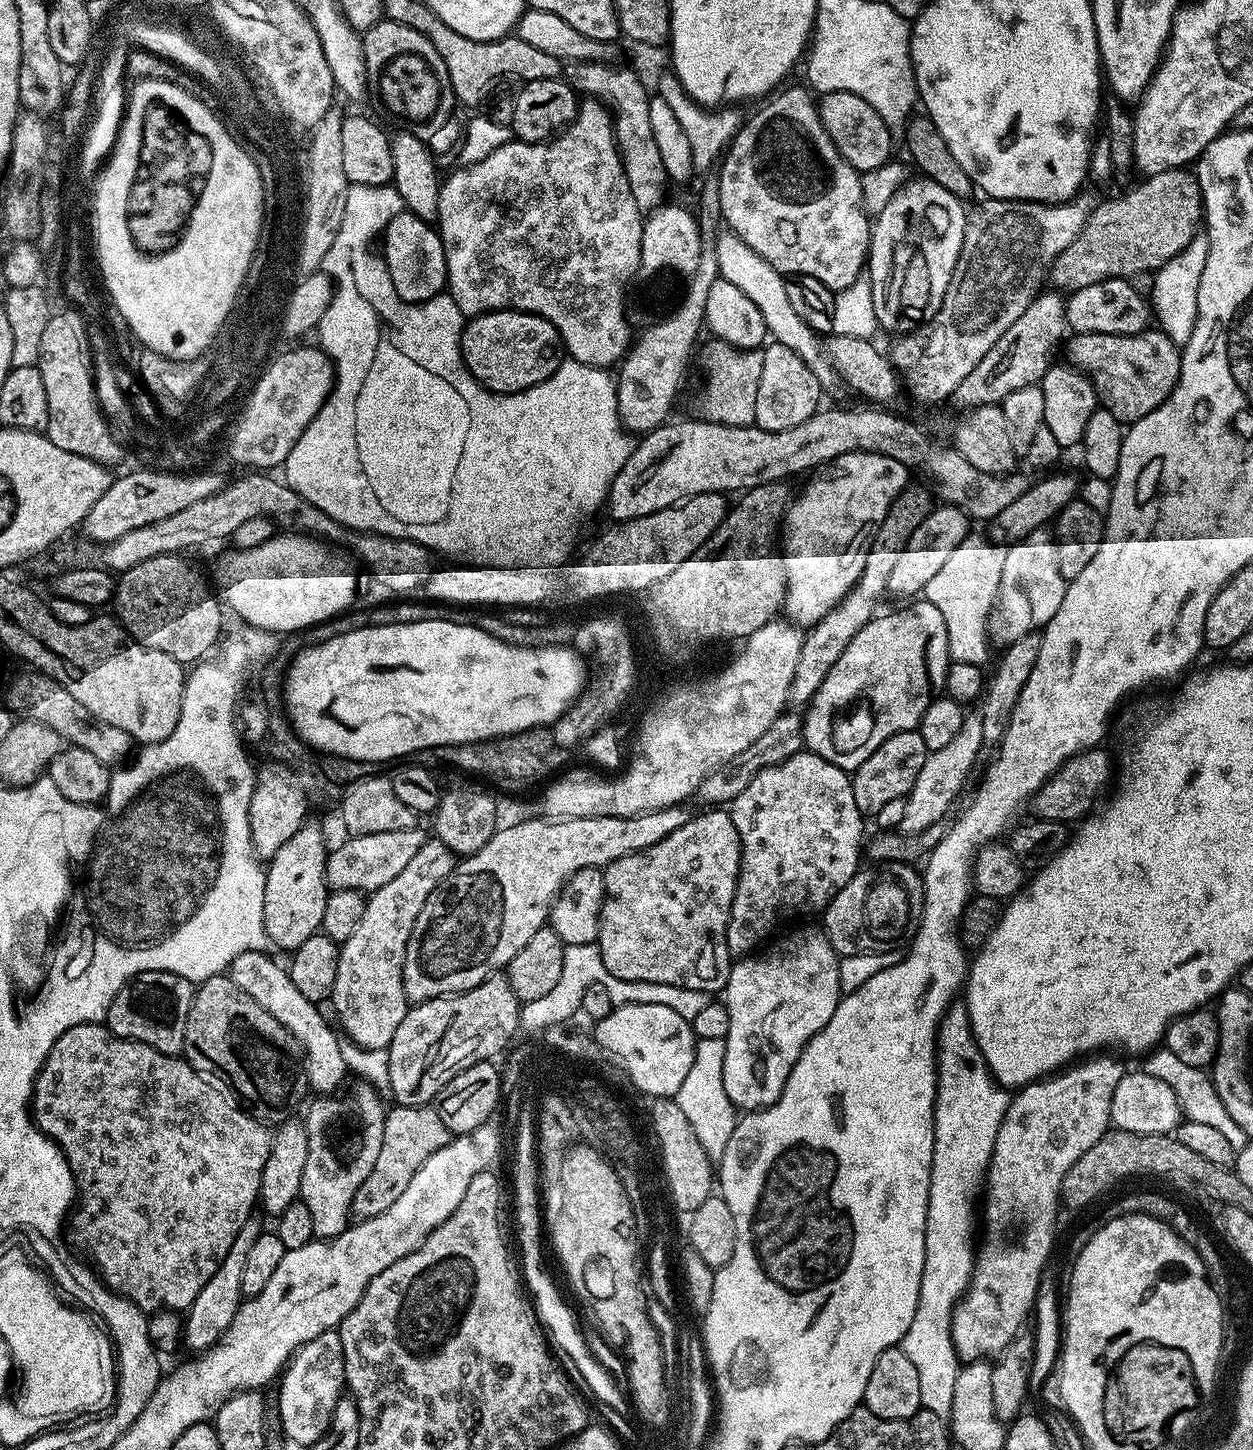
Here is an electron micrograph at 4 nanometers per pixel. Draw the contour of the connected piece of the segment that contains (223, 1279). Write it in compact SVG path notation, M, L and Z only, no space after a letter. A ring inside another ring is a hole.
M250 1218L238 1230L238 1238L234 1238L234 1246L226 1250L226 1258L222 1258L222 1266L210 1274L210 1282L198 1290L198 1298L186 1309L186 1315L182 1320L182 1344L183 1347L193 1348L193 1353L199 1354L211 1344L215 1344L220 1339L225 1330L234 1320L234 1314L240 1309L242 1297L240 1290L242 1288L242 1269L246 1266L246 1258L250 1254L250 1246L260 1237L262 1225L256 1221L256 1218Z

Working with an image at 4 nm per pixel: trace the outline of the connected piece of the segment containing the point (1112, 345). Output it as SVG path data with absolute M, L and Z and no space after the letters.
M1145 330L1138 334L1077 332L1067 337L1067 344L1067 363L1087 375L1099 403L1121 422L1141 420L1162 406L1180 377L1181 349L1159 330Z

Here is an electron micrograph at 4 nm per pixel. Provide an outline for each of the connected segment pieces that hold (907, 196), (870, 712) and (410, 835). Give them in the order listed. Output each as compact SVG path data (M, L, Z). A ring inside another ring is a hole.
M916 179L905 182L896 191L894 198L886 202L886 210L882 210L871 221L866 277L872 284L874 313L879 327L883 331L892 332L891 334L913 332L927 320L934 318L950 286L950 278L962 250L964 227L968 221L965 205L957 196L950 194L950 190L942 190L942 186L932 180Z
M920 598L909 604L912 604L909 608L900 608L897 612L873 616L865 628L850 638L842 658L838 658L826 678L822 678L822 686L818 686L814 698L802 712L807 751L819 756L828 752L828 748L832 748L832 728L844 728L844 736L848 736L844 744L852 744L856 752L860 752L860 744L864 744L860 732L872 732L876 745L882 746L882 742L894 734L919 729L922 714L934 699L932 676L936 682L943 681L946 671L947 630L942 614L930 601ZM876 644L932 644L932 653L928 660L918 657L915 664L908 656L876 657L880 652Z
M417 826L410 830L394 830L392 833L352 836L345 844L333 847L326 864L329 889L354 890L365 894L377 892L382 886L386 886L386 882L398 878L398 874L402 874L402 870L406 870L408 863L414 859L414 854L422 850L426 839L422 828Z

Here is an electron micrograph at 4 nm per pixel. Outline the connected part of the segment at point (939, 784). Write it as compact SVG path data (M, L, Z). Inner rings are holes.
M979 714L965 715L962 722L962 730L954 734L952 741L942 750L934 750L928 753L926 762L922 762L922 770L918 770L918 778L910 781L909 790L906 792L906 818L902 828L905 833L923 833L924 829L932 824L939 823L942 817L952 806L952 803L960 796L980 751L985 751L986 745L982 738L982 718Z

